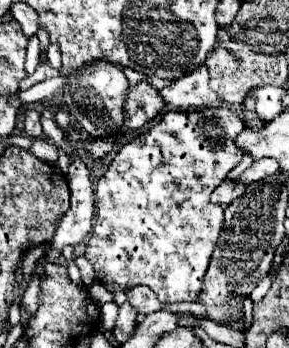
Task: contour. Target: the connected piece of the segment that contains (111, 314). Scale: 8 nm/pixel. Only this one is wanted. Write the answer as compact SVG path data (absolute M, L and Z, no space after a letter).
M107 302L107 304L101 306L101 320L99 320L99 324L101 324L103 330L111 332L111 326L115 324L117 312L119 312L119 306L115 302Z

